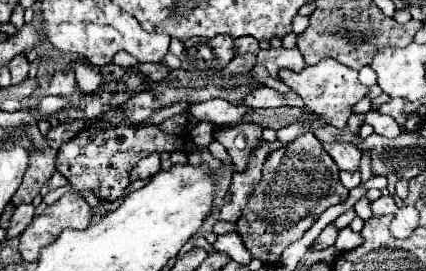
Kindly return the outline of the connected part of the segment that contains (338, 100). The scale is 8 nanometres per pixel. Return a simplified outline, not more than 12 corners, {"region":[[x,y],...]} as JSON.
{"region":[[322,59],[280,79],[330,125],[368,93],[358,71]]}

